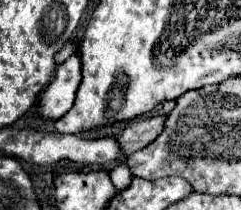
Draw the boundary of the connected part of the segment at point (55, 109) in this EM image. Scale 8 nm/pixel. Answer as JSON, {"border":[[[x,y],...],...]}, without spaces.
{"border":[[[80,53],[70,55],[58,69],[54,81],[44,91],[38,115],[44,119],[58,119],[70,111],[74,105],[74,95],[82,79]]]}

